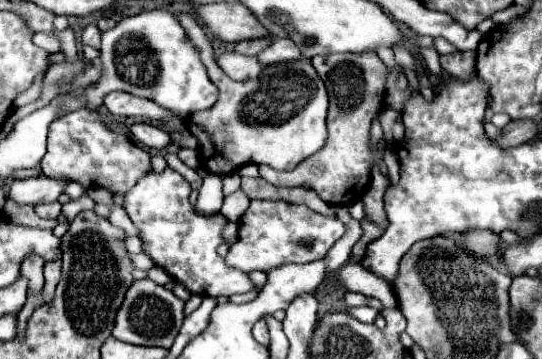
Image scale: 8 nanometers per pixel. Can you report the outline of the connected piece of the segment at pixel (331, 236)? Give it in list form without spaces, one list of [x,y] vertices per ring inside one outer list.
[[[253,200],[239,220],[237,242],[229,246],[225,262],[241,272],[271,270],[279,264],[309,264],[321,260],[327,250],[345,234],[345,224],[337,216],[323,216],[303,204],[273,200]]]

